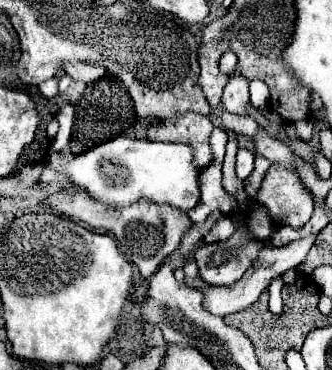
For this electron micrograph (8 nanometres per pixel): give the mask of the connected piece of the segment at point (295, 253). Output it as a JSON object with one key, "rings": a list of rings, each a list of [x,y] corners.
{"rings":[[[307,236],[307,238],[301,238],[301,240],[297,240],[297,242],[287,244],[287,246],[283,246],[283,248],[265,248],[265,250],[261,250],[261,254],[259,254],[259,258],[253,262],[253,266],[251,266],[251,268],[245,272],[245,276],[243,276],[239,282],[235,282],[233,286],[209,286],[209,288],[205,290],[203,280],[199,278],[199,270],[197,270],[197,266],[195,266],[193,260],[185,260],[183,270],[185,270],[187,282],[191,282],[193,288],[199,288],[199,290],[205,294],[205,308],[207,308],[211,314],[227,316],[227,314],[233,314],[233,312],[237,312],[237,310],[243,310],[245,306],[251,306],[251,304],[259,298],[259,294],[271,284],[273,278],[281,276],[283,272],[287,272],[287,270],[291,270],[291,268],[297,268],[297,266],[303,262],[303,258],[307,256],[307,252],[309,252],[309,248],[313,246],[313,242],[315,242],[315,236]]]}

